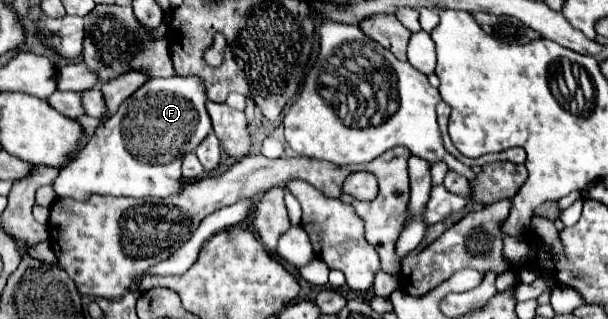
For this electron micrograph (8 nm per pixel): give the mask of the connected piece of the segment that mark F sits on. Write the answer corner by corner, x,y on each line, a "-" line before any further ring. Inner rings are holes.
174,75
170,79
148,79
128,99
122,101
116,115
104,121
90,141
74,155
74,159
60,171
52,189
58,199
70,197
88,201
92,195
124,195
124,197
166,197
180,191
180,165
186,153
192,153
198,143
208,137
212,129
210,115
206,111
206,87
200,77

